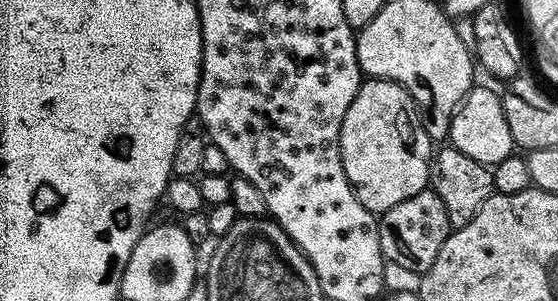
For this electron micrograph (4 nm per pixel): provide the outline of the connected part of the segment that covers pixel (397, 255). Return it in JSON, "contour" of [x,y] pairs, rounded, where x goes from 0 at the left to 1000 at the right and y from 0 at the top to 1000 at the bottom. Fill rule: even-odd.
{"contour":[[[772,621],[751,635],[751,648],[737,648],[737,661],[722,661],[699,698],[681,711],[676,738],[676,777],[683,811],[683,844],[692,867],[717,874],[746,907],[763,907],[780,874],[780,847],[787,847],[787,821],[803,794],[808,751],[801,728],[801,688],[794,688],[794,661]]]}

